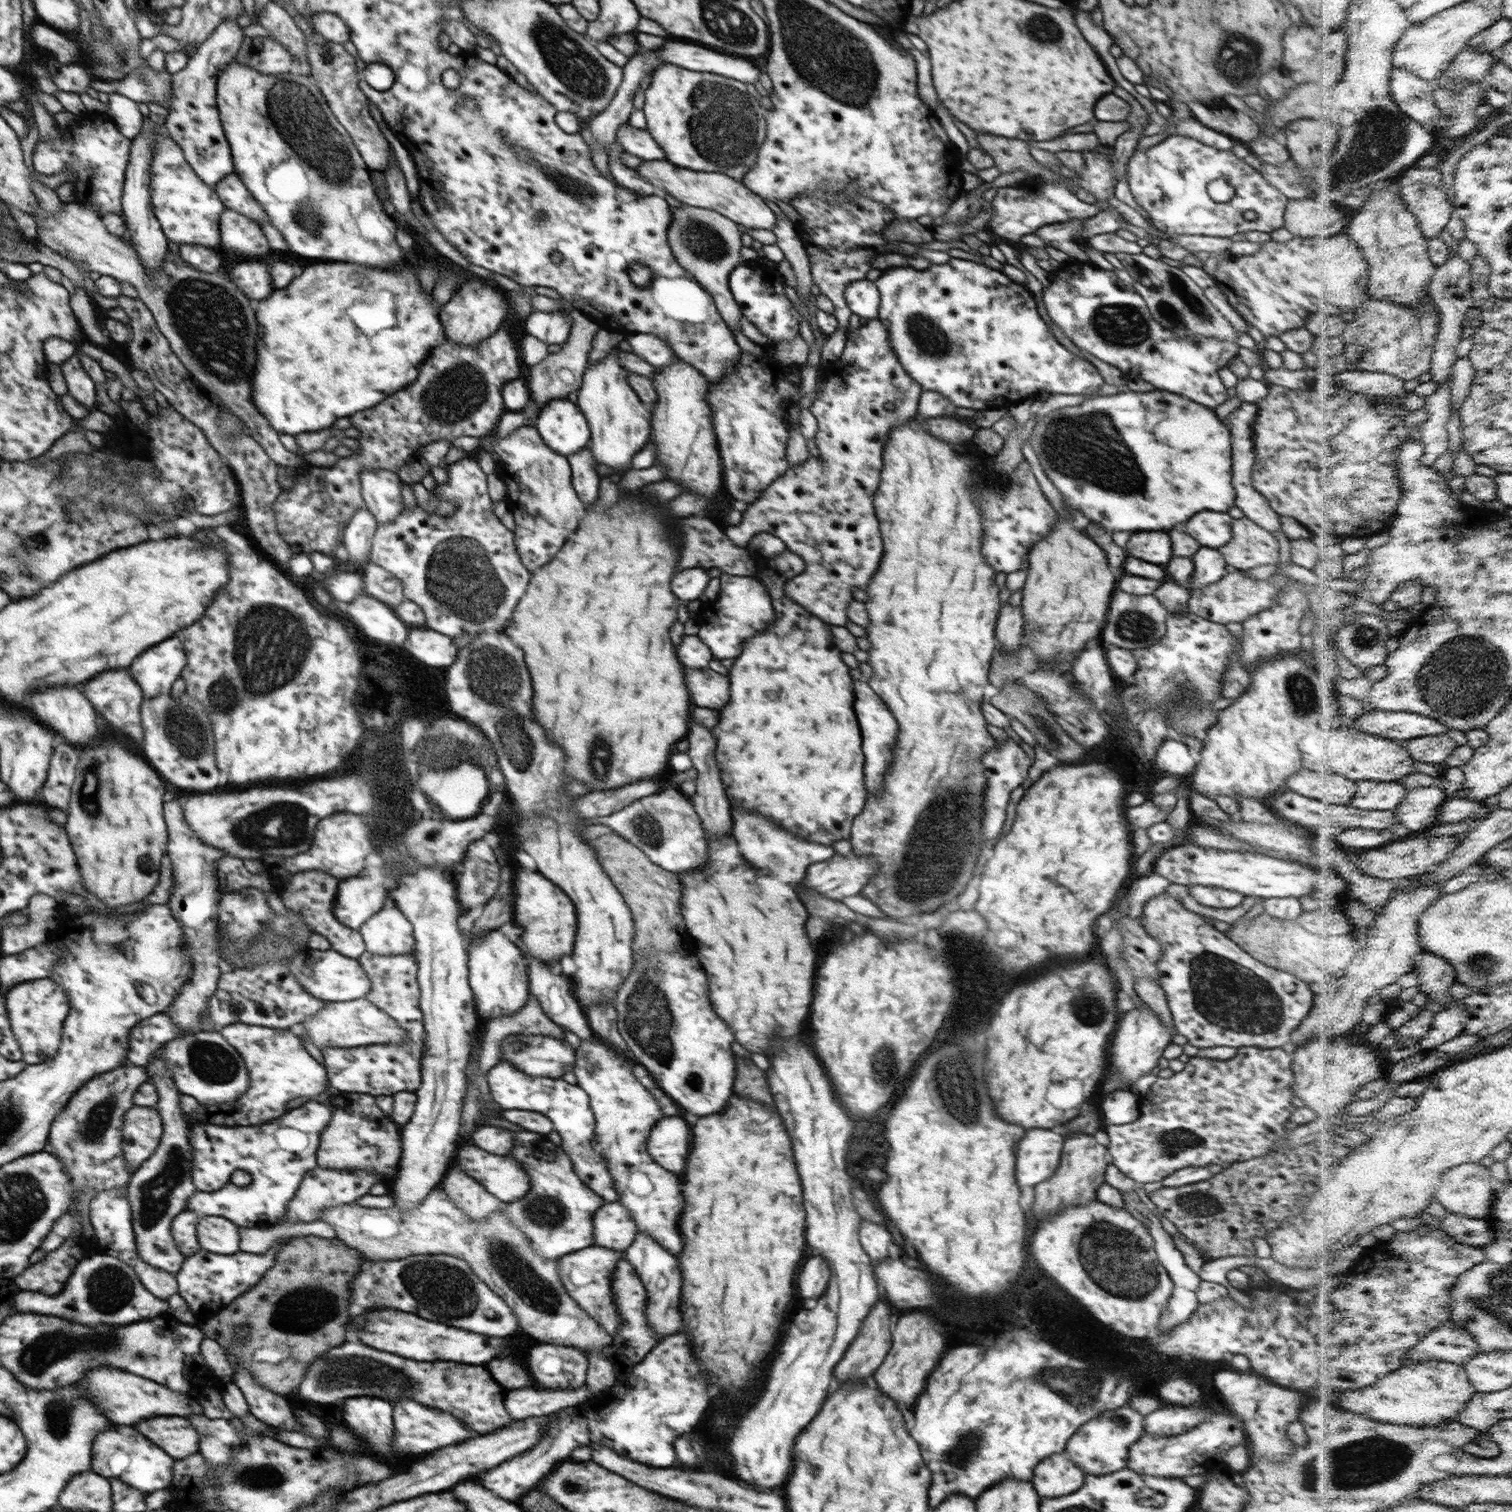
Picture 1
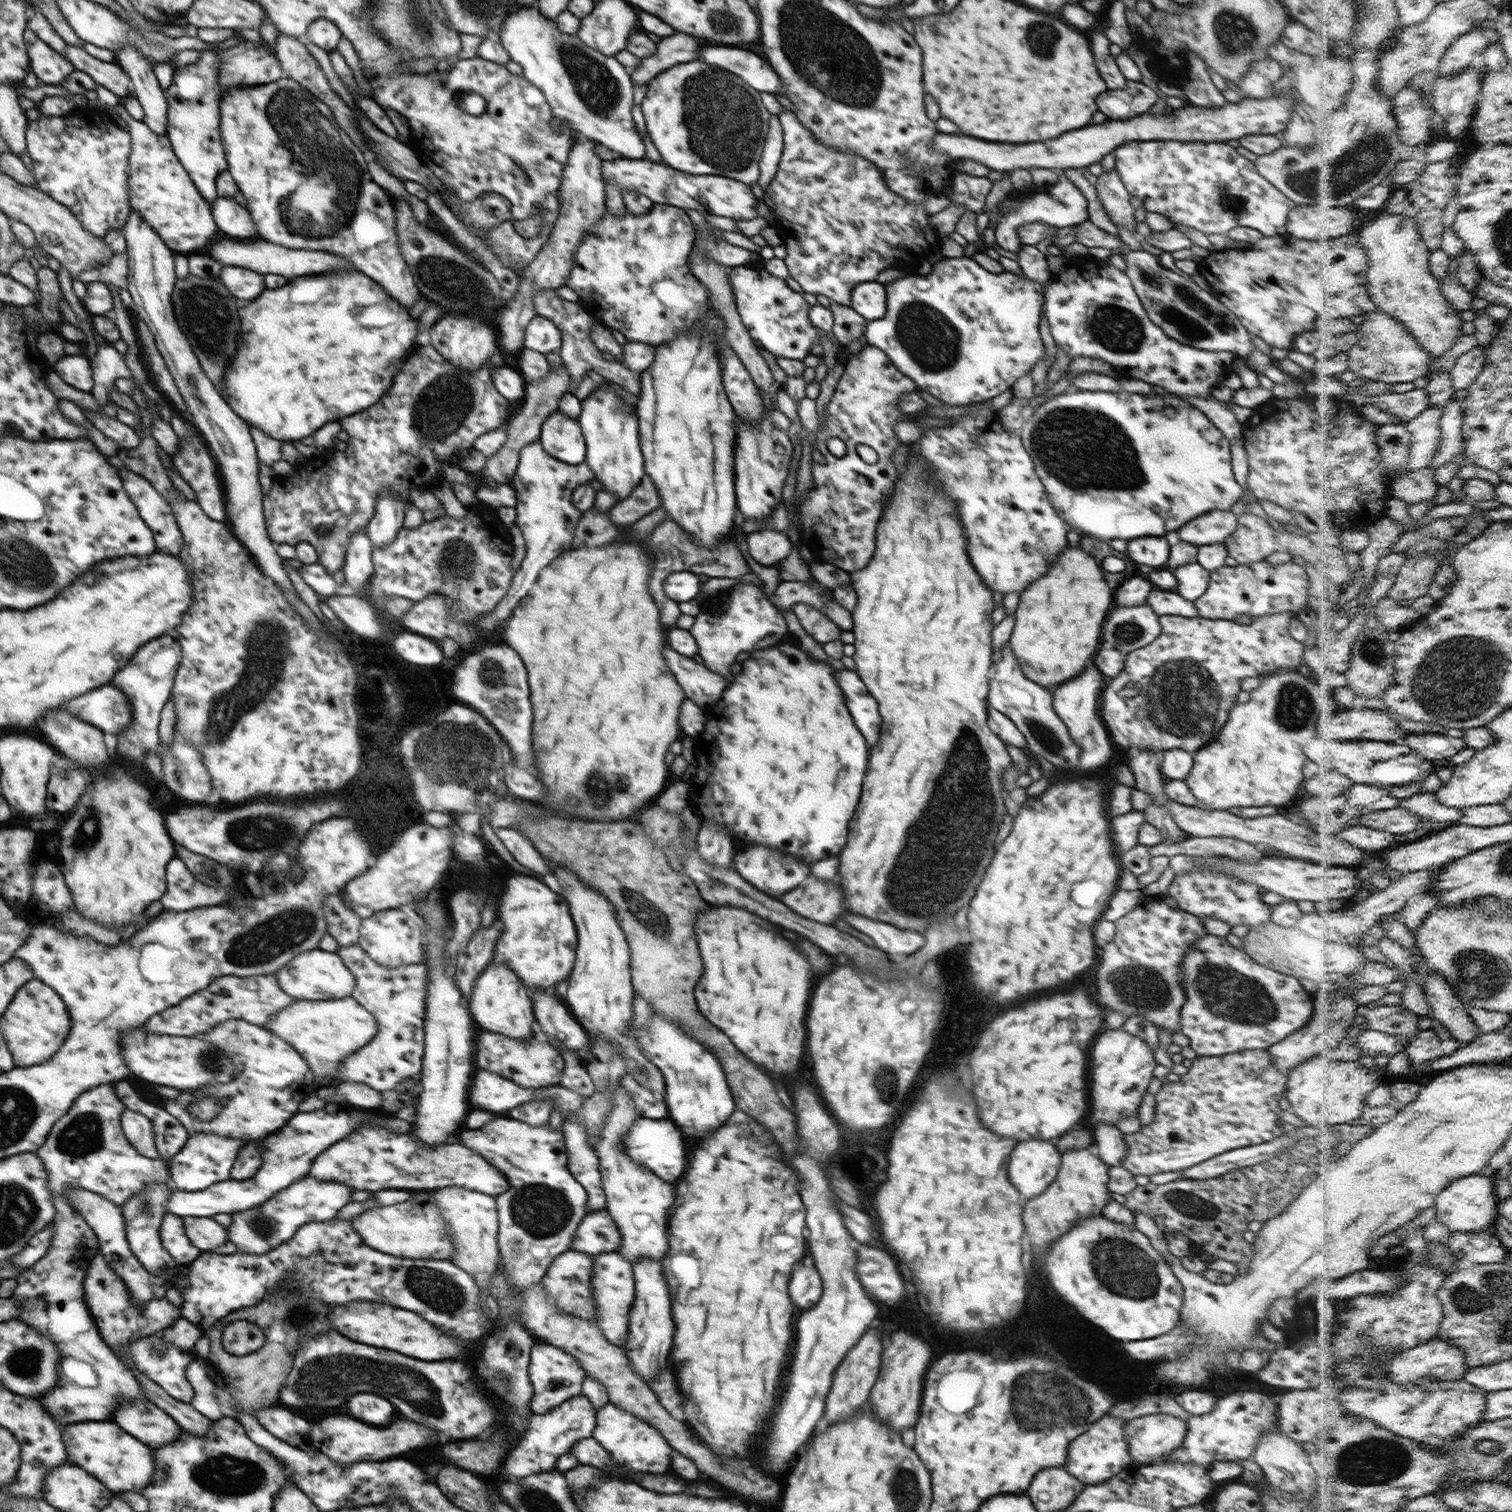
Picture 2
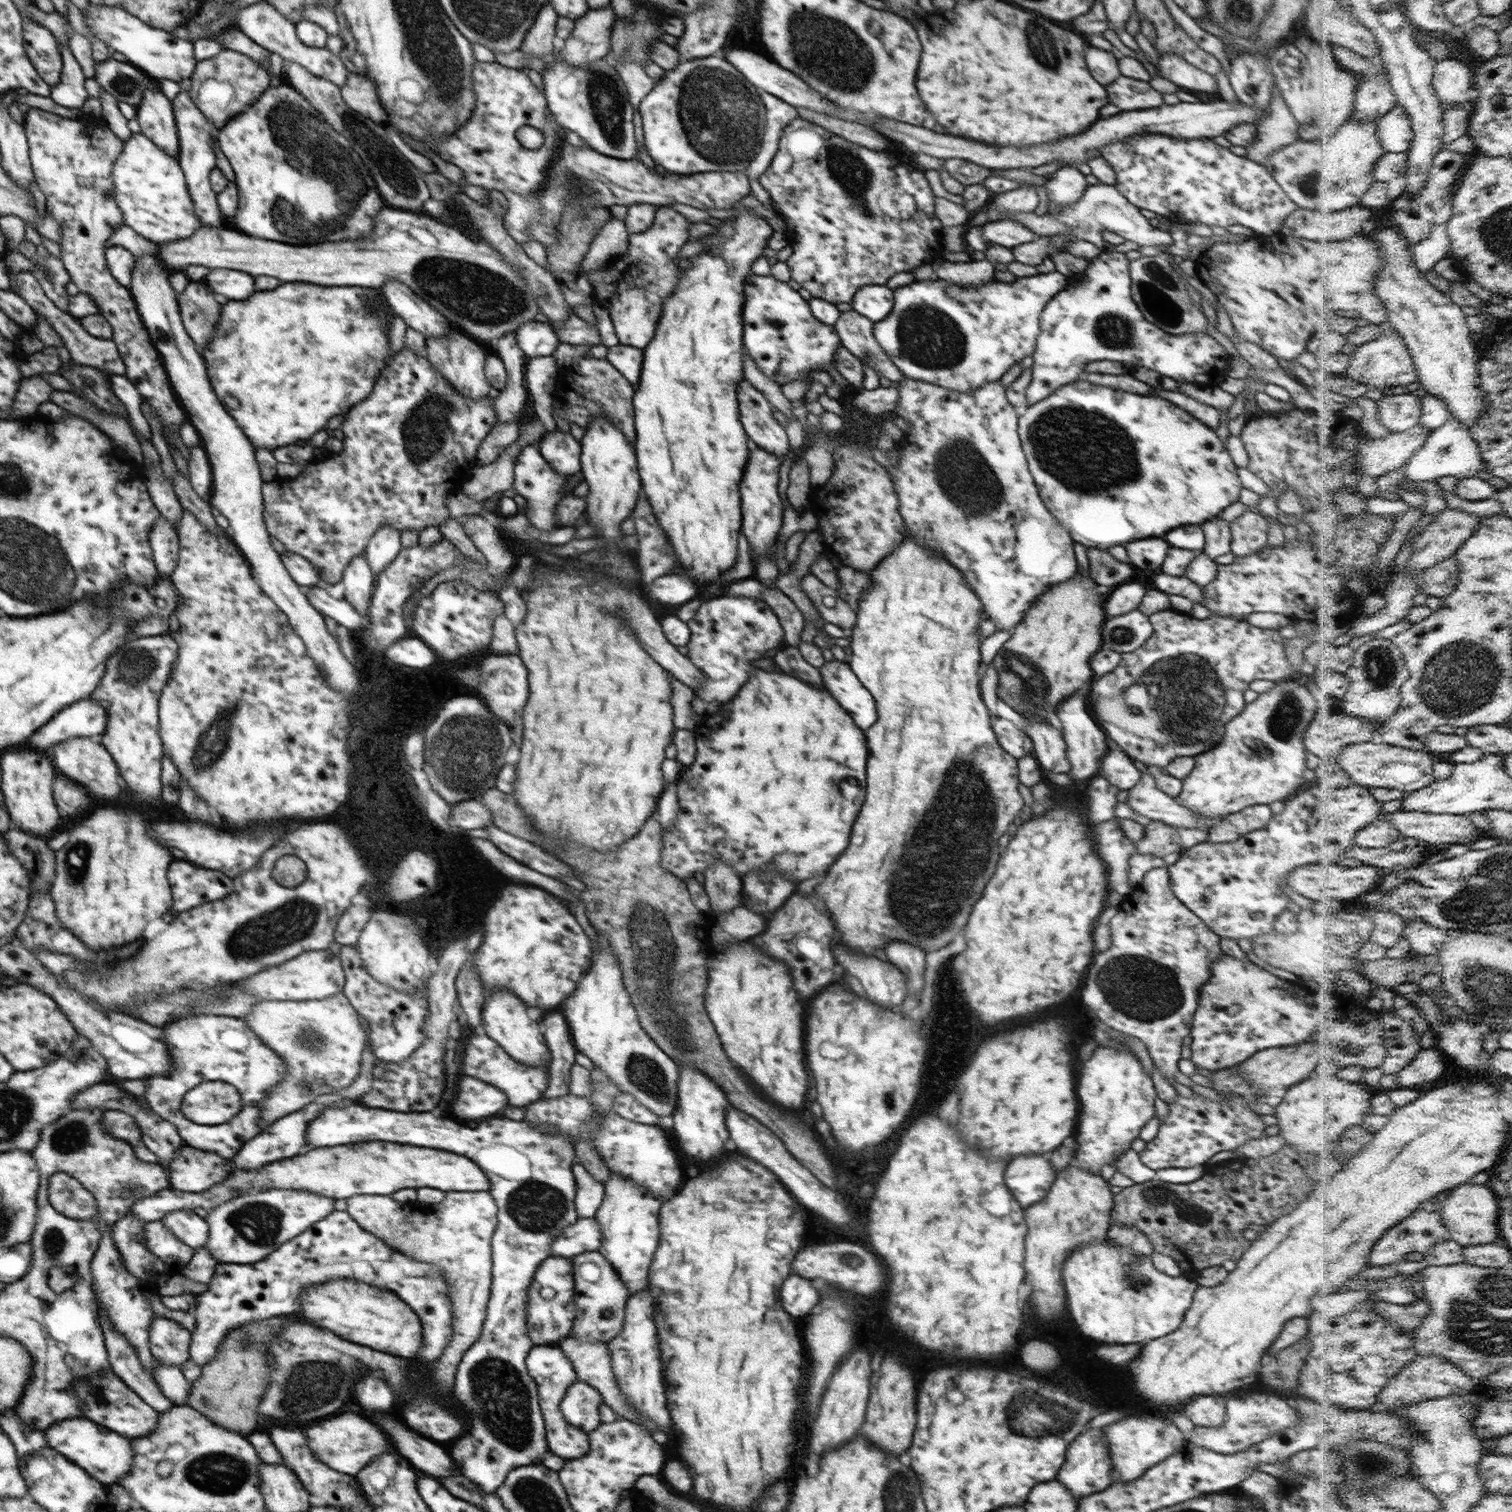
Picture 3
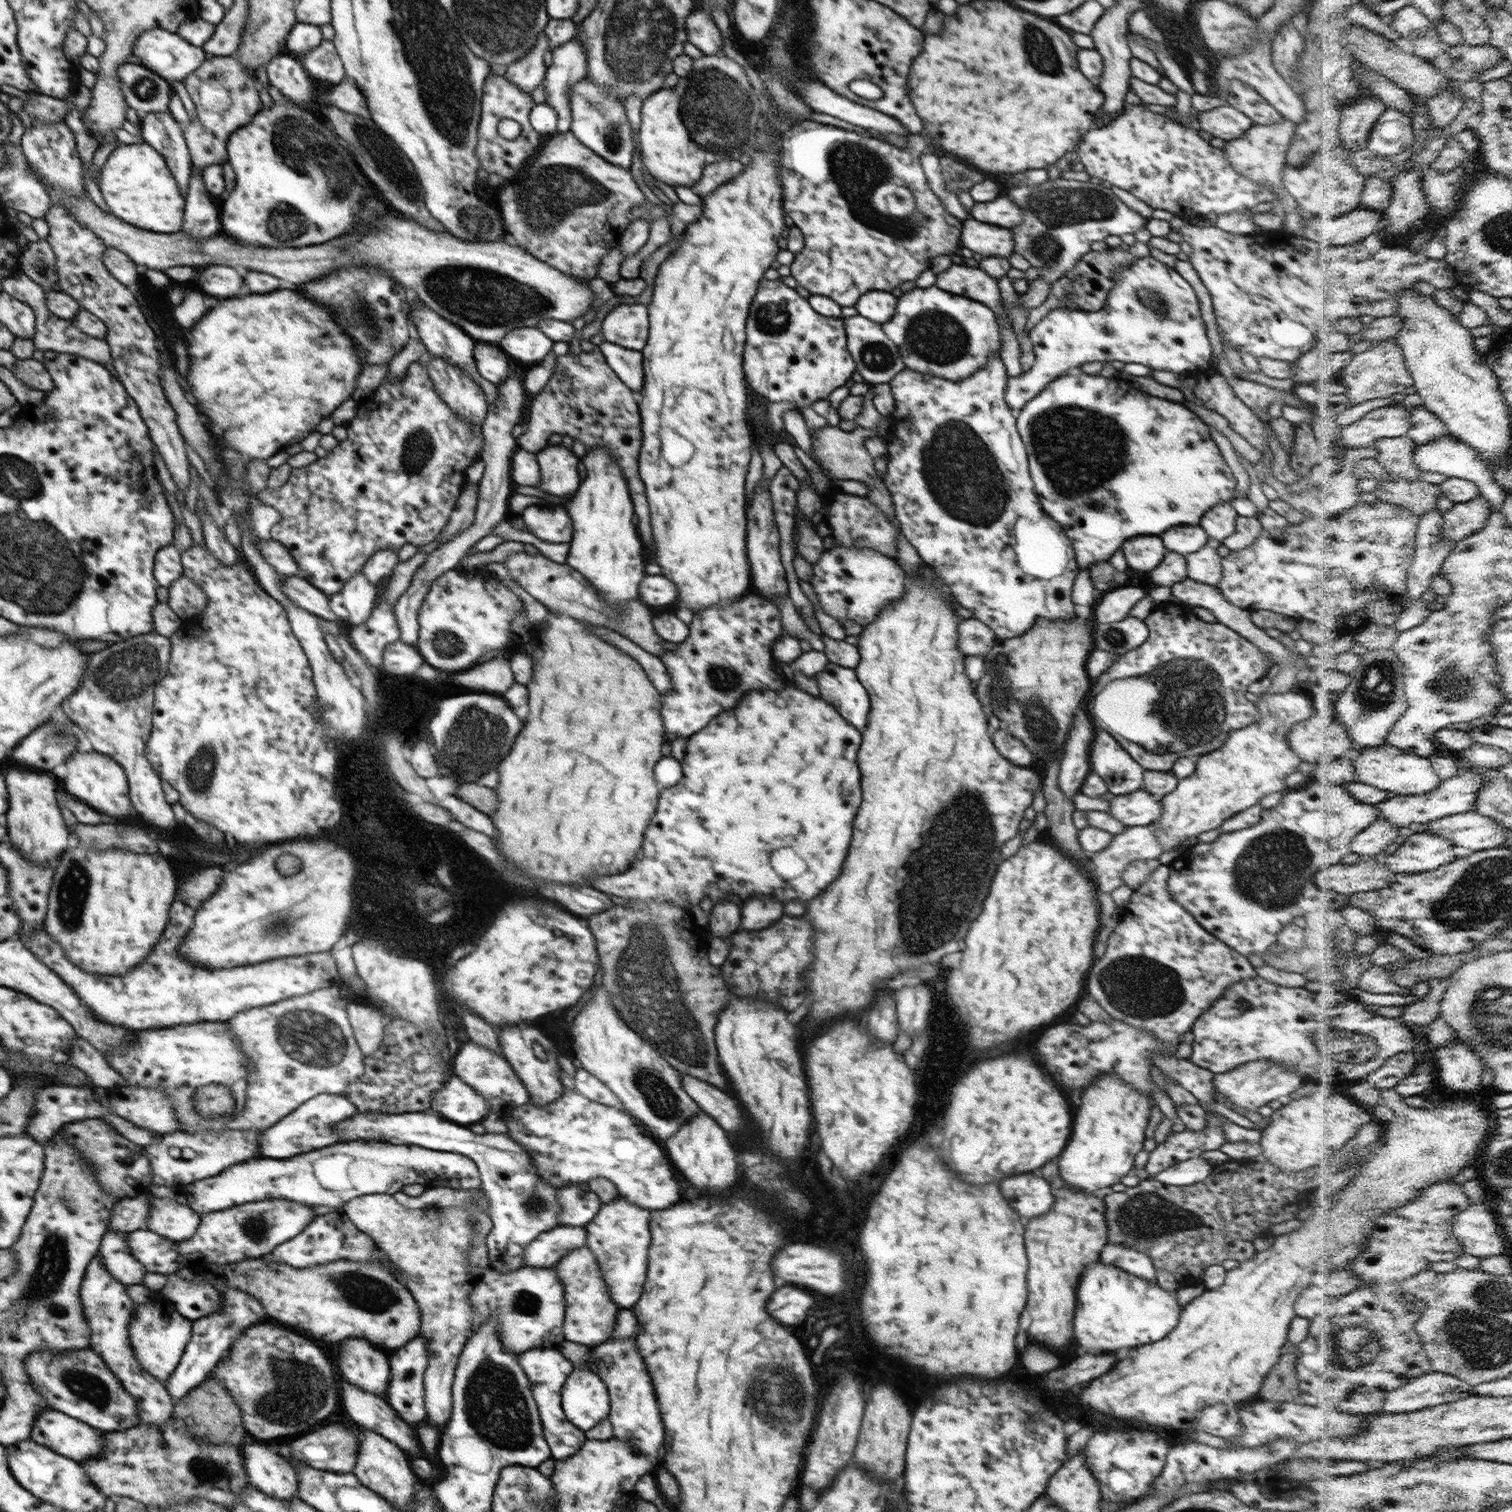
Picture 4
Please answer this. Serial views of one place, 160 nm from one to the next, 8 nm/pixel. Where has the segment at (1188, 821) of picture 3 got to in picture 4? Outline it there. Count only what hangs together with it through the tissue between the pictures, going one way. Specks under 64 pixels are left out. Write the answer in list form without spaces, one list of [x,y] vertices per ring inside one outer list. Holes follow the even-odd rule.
[[[1142,788],[1132,794],[1114,797],[1109,804],[1107,813],[1126,827],[1150,826],[1161,815],[1160,797]]]

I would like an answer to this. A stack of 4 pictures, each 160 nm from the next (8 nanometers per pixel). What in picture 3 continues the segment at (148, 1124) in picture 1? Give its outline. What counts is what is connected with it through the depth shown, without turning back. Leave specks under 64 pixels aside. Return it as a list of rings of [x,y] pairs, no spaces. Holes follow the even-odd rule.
[[[108,1110],[101,1116],[101,1126],[114,1138],[126,1141],[133,1153],[144,1162],[159,1162],[160,1159],[150,1152],[142,1142],[141,1132],[135,1120],[128,1114],[118,1110]]]

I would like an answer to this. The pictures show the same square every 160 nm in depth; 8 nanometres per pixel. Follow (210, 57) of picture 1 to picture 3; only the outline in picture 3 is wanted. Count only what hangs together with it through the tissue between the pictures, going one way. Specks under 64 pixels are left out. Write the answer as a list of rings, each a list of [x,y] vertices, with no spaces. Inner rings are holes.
[[[185,79],[182,82],[181,91],[172,100],[178,131],[178,162],[183,170],[190,198],[194,202],[196,216],[200,216],[202,224],[220,226],[222,224],[222,214],[220,214],[221,210],[218,208],[217,193],[212,190],[209,181],[211,170],[216,168],[214,142],[219,130],[214,128],[212,121],[208,120],[205,114],[202,114],[194,102],[192,102],[193,98],[190,98],[189,95],[188,82],[189,79]]]

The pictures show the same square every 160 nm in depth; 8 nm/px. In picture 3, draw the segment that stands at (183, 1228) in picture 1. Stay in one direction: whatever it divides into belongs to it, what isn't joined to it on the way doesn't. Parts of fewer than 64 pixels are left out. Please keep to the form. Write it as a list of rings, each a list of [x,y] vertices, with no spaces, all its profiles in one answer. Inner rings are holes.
[[[161,1220],[146,1223],[143,1228],[143,1238],[152,1254],[176,1264],[177,1267],[186,1265],[196,1251],[178,1240]]]

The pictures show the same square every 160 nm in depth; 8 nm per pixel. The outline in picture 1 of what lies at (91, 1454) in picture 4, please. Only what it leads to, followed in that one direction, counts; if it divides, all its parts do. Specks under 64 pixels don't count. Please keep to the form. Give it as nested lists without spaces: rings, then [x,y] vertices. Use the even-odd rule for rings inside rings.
[[[110,1426],[101,1430],[92,1444],[91,1471],[107,1479],[115,1478],[142,1492],[149,1494],[165,1489],[173,1477],[175,1459],[154,1446],[132,1426]]]

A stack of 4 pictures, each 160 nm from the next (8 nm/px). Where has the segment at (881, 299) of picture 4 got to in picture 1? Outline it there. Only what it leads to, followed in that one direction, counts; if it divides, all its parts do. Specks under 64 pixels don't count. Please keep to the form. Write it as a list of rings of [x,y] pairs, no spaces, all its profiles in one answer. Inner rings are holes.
[[[868,279],[851,282],[845,290],[849,309],[862,318],[877,318],[879,315],[880,293],[876,283]]]

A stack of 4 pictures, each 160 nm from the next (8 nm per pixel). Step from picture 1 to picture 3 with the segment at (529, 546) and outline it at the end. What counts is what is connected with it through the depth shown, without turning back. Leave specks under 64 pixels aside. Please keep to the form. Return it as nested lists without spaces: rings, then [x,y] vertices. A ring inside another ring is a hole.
[[[535,445],[525,446],[521,453],[517,456],[516,464],[514,467],[514,484],[518,495],[522,495],[527,504],[524,506],[526,516],[530,523],[536,528],[545,531],[551,531],[560,528],[555,516],[555,508],[559,500],[564,497],[562,490],[568,483],[570,477],[576,476],[583,480],[583,475],[579,472],[575,474],[558,474],[540,454],[539,447]]]

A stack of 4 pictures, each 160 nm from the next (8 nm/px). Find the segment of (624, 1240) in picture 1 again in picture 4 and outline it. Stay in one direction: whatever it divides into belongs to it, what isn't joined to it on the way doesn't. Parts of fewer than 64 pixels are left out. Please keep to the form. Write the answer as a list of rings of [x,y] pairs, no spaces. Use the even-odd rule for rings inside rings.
[[[558,1226],[539,1234],[523,1250],[525,1266],[534,1268],[553,1267],[570,1250],[584,1247],[587,1232],[585,1227]]]

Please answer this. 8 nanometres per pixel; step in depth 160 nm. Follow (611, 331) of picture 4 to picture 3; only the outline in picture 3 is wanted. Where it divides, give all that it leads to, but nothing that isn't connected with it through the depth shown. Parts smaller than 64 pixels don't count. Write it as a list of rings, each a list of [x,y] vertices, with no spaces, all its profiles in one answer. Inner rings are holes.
[[[671,206],[658,207],[648,230],[629,235],[629,247],[624,254],[618,254],[600,270],[584,271],[593,288],[594,302],[609,312],[619,344],[643,349],[652,342],[663,300],[679,283],[680,268],[674,258],[687,243],[688,226],[688,219]]]

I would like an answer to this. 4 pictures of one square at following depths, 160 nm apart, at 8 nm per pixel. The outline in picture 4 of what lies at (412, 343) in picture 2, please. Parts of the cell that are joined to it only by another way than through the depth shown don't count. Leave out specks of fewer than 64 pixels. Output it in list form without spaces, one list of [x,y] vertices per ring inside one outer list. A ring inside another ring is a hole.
[[[278,290],[272,294],[252,294],[252,296],[244,296],[244,298],[222,300],[200,322],[194,324],[194,330],[184,330],[184,335],[186,345],[188,345],[188,359],[190,359],[190,365],[188,365],[183,380],[187,394],[198,405],[198,410],[202,412],[202,420],[206,416],[204,423],[209,432],[213,436],[220,436],[222,440],[226,440],[242,456],[244,464],[250,460],[256,460],[256,458],[267,460],[267,458],[275,455],[280,448],[296,444],[302,438],[306,438],[308,434],[312,434],[312,430],[316,430],[316,426],[322,418],[332,414],[344,400],[348,400],[352,396],[352,392],[356,388],[356,378],[362,372],[362,370],[358,370],[362,366],[362,360],[358,360],[358,354],[352,348],[350,338],[346,334],[342,334],[342,328],[334,322],[334,318],[330,318],[328,310],[324,310],[322,306],[314,306],[310,300],[306,300],[304,296],[300,296],[292,290]]]

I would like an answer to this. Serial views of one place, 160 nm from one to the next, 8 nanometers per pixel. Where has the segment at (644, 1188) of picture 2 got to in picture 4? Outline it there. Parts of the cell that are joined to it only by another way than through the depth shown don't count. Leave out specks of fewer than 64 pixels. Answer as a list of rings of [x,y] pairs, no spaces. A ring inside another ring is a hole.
[[[617,1196],[608,1204],[602,1204],[596,1216],[585,1226],[587,1232],[585,1246],[594,1253],[610,1298],[619,1309],[632,1310],[643,1293],[649,1263],[648,1249],[651,1243],[650,1217],[650,1210],[640,1208]]]

